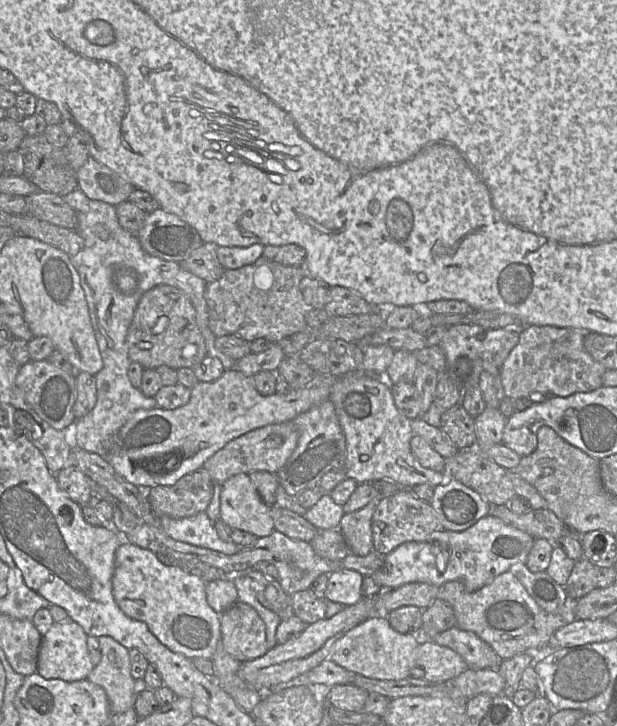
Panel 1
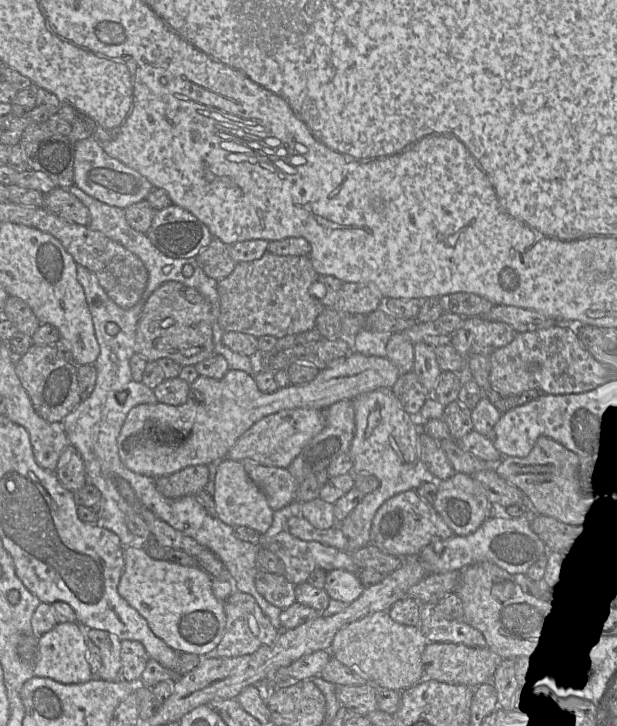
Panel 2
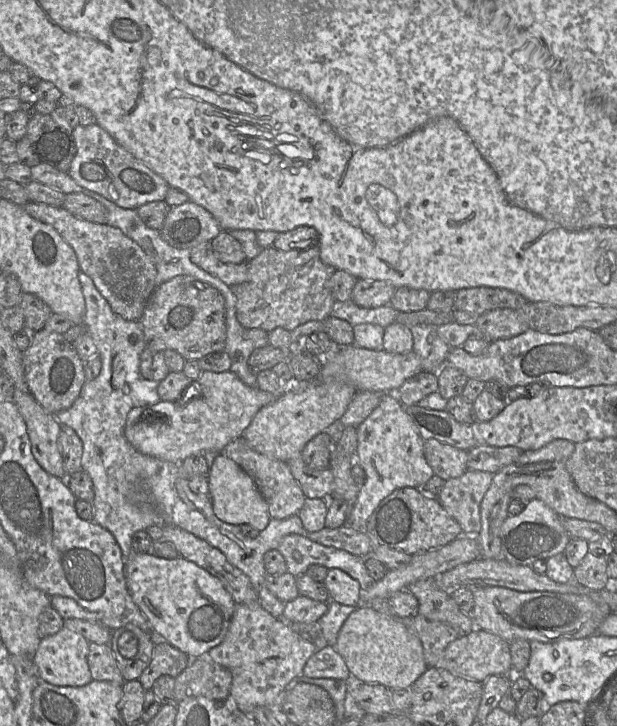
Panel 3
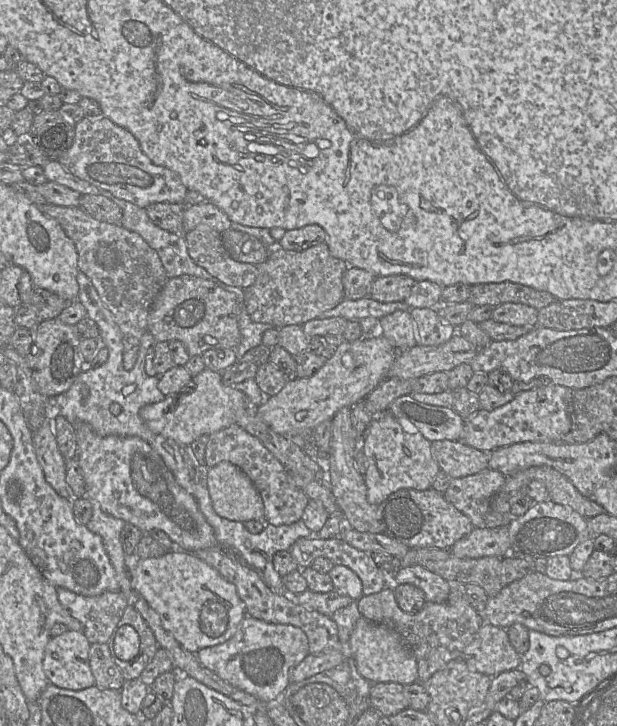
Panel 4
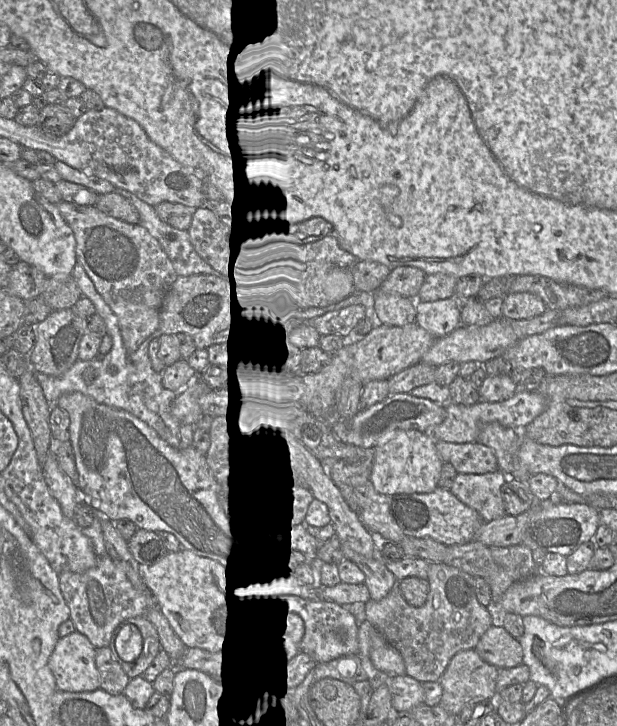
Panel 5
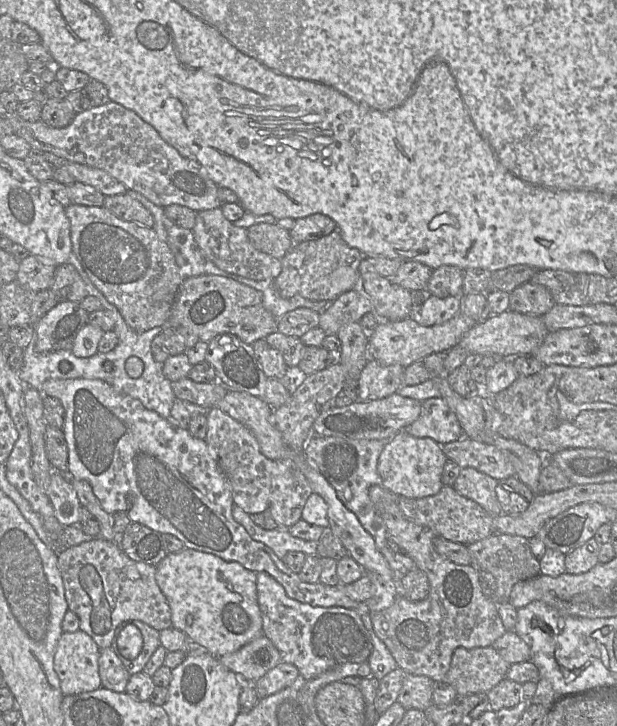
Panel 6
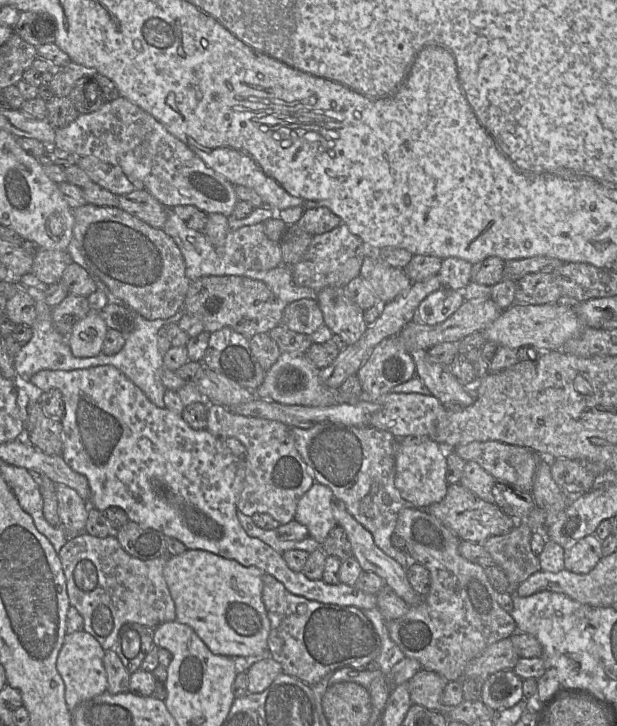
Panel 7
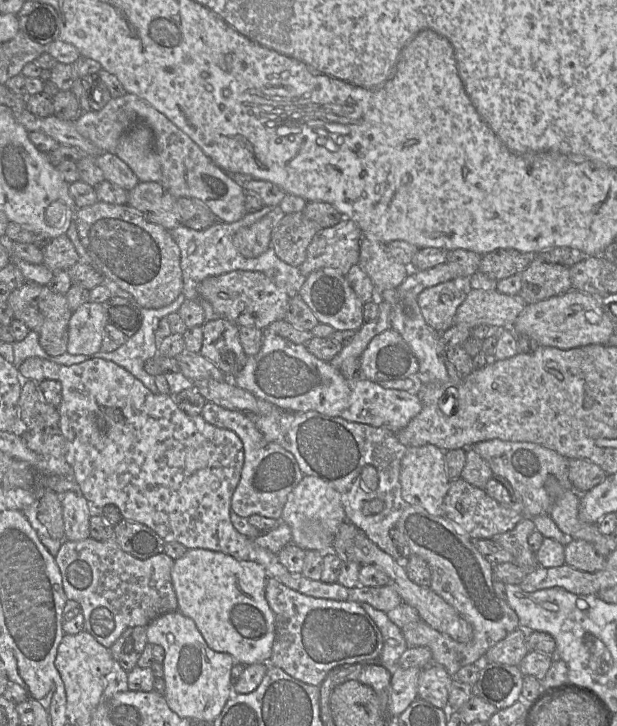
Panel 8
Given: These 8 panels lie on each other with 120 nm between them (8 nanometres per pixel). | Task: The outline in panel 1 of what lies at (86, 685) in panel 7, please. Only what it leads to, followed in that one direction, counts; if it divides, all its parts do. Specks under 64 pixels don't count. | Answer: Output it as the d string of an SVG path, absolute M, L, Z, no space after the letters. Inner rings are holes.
M72 620L54 622L42 637L36 673L44 679L60 679L65 682L86 679L94 668L87 647L87 637L83 628Z

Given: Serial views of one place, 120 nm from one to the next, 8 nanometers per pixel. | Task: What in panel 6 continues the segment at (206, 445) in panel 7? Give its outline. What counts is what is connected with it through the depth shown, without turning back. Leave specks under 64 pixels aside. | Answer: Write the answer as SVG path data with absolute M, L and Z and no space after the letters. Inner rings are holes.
M49 379L43 383L42 394L60 400L65 410L63 432L68 447L66 477L88 482L102 509L112 515L124 512L131 522L142 524L160 534L171 534L181 540L185 548L210 553L225 561L240 563L254 572L267 572L282 585L288 597L311 606L339 606L356 609L359 602L343 591L347 584L336 586L320 582L303 582L265 544L253 540L232 515L232 488L212 457L206 440L191 435L188 429L173 424L130 396L116 392L100 379Z

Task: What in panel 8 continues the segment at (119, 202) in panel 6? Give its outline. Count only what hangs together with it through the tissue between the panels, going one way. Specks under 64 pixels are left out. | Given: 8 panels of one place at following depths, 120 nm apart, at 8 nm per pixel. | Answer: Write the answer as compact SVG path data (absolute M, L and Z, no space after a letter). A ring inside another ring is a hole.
M139 182L128 191L127 204L168 231L182 225L177 199L160 182Z

